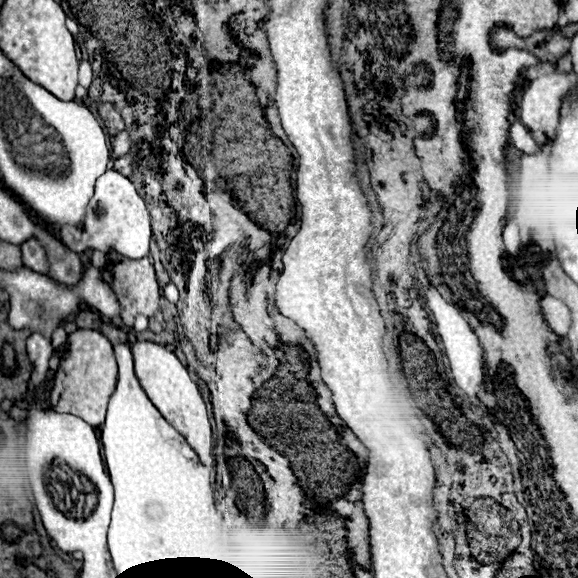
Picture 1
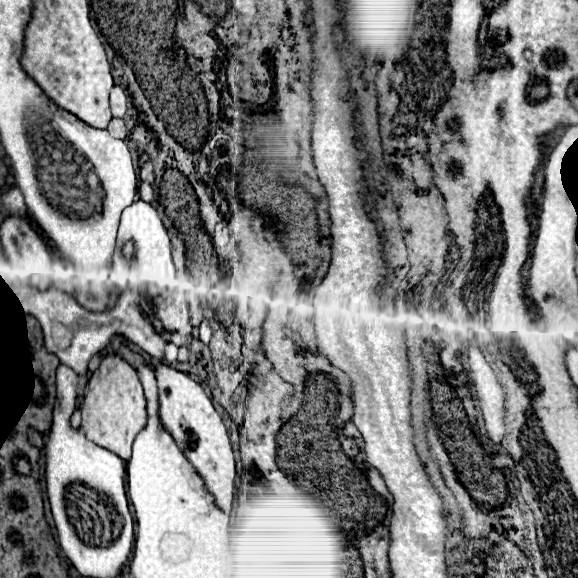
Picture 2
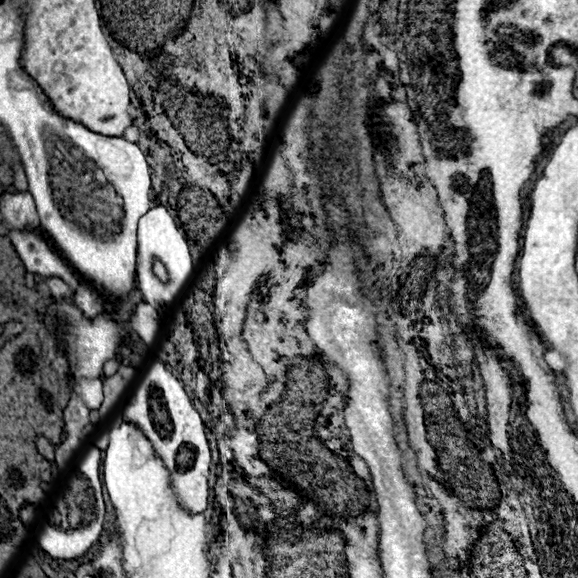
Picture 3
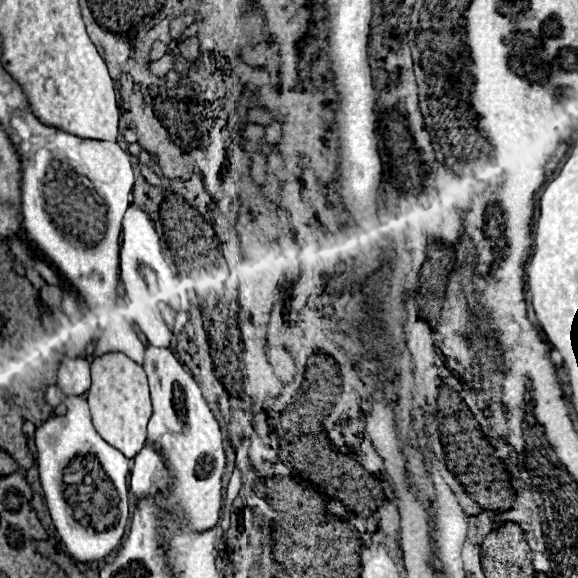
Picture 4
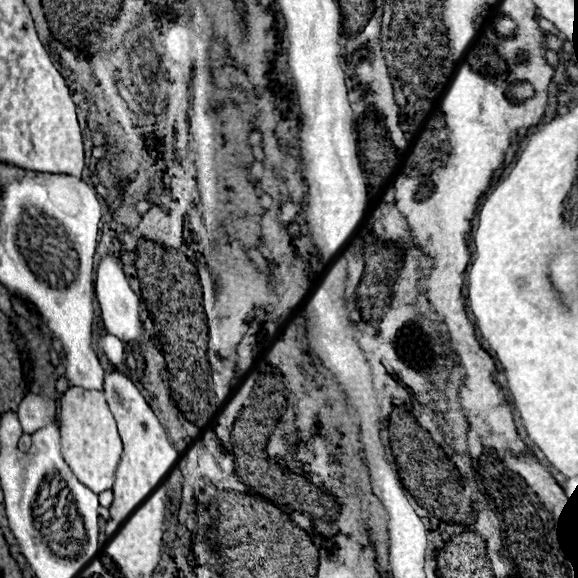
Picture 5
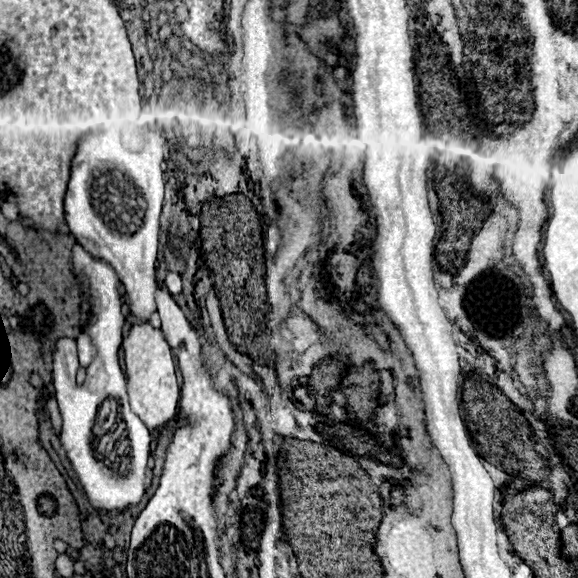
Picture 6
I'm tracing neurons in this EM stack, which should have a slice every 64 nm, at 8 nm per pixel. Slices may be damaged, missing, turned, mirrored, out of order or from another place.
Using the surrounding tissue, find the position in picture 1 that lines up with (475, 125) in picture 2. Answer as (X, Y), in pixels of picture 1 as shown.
(443, 76)

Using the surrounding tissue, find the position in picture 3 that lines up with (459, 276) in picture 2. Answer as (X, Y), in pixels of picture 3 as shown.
(455, 270)

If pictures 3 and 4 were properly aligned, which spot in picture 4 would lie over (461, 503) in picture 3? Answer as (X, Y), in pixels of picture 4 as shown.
(473, 503)

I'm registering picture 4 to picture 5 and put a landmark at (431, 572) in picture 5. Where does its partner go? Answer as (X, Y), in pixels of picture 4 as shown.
(471, 558)

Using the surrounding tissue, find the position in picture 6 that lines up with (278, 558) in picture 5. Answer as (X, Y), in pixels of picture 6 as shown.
(347, 509)

